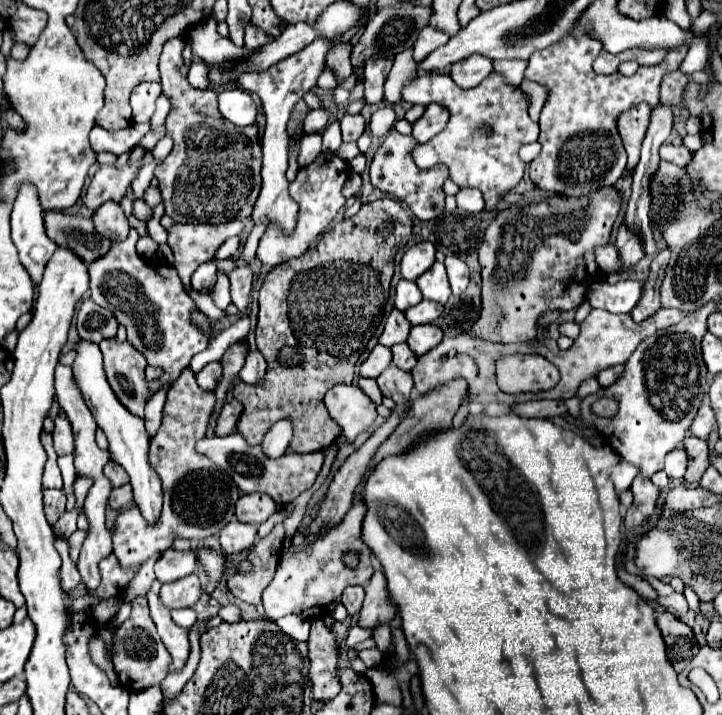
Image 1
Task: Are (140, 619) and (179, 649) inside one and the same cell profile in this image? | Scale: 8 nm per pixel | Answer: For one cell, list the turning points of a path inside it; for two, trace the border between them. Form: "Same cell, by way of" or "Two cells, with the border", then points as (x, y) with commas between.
Two cells, with the border (146, 597), (156, 630), (172, 657), (171, 666), (168, 668), (169, 673)

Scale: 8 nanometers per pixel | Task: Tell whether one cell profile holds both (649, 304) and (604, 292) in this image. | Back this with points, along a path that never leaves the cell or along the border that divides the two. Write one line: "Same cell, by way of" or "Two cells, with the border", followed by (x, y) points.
Two cells, with the border (630, 314), (630, 312), (634, 310), (636, 306), (638, 306), (639, 299), (642, 298), (642, 290), (644, 285), (643, 281)

